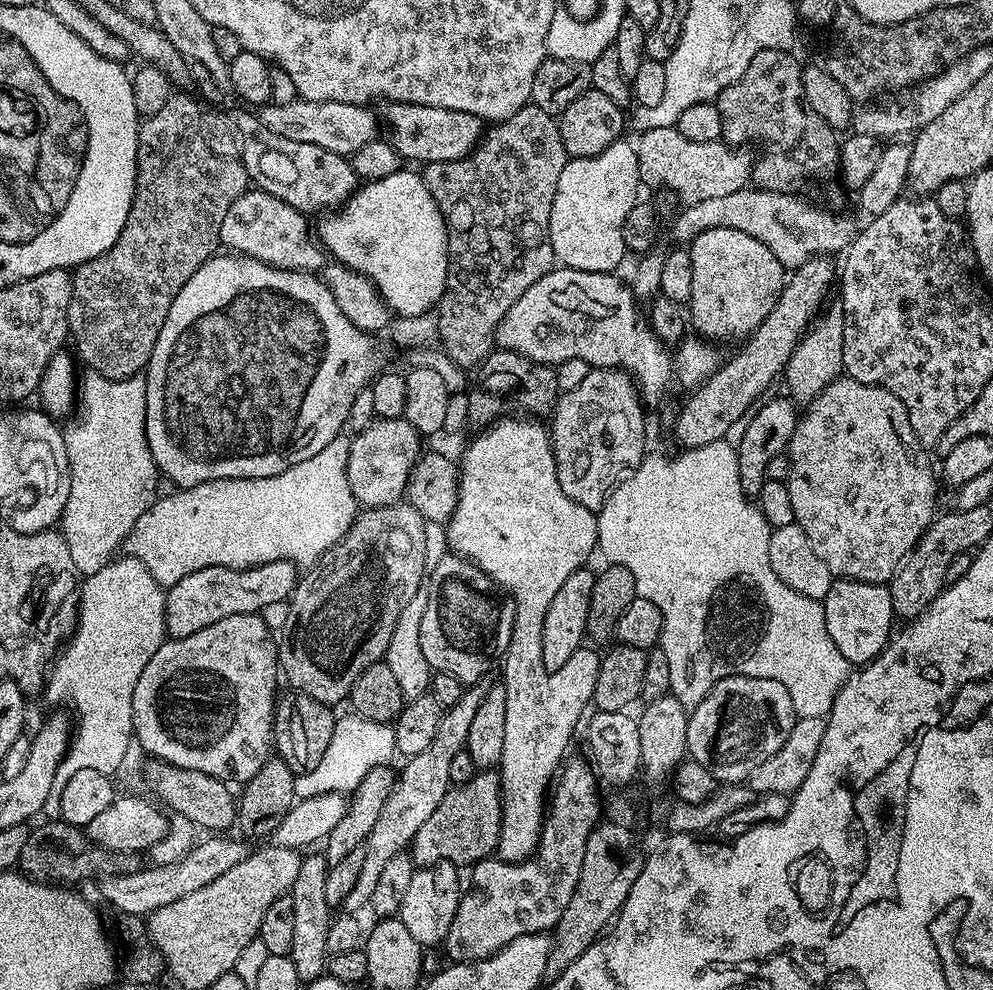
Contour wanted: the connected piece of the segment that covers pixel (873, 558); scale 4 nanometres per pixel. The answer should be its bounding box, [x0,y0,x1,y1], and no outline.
[786,378,938,585]

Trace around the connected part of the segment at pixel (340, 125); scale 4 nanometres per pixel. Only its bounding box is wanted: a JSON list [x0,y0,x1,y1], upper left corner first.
[258,98,378,158]

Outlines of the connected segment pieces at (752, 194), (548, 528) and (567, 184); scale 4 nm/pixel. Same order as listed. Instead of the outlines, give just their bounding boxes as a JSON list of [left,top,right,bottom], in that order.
[[672,186,858,270],[446,418,600,864],[550,138,642,273]]

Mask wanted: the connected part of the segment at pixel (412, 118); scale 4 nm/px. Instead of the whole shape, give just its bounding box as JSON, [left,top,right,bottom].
[382,103,485,165]

